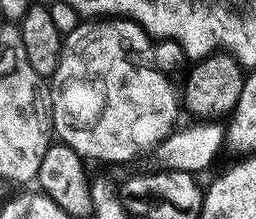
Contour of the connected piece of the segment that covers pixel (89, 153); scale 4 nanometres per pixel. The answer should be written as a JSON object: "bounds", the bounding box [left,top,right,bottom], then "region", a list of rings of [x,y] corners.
{"bounds":[51,18,181,164],"region":[[[87,18],[79,23],[72,33],[64,35],[63,49],[61,50],[61,62],[57,62],[57,70],[51,84],[51,101],[53,102],[53,132],[60,141],[72,147],[82,158],[91,160],[104,160],[107,164],[127,164],[146,152],[154,153],[159,143],[169,138],[180,123],[179,110],[181,112],[181,92],[178,87],[171,85],[172,77],[161,71],[155,65],[155,44],[147,37],[148,29],[136,20],[126,18]]]}

